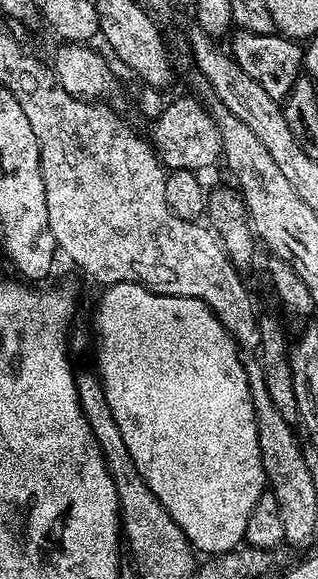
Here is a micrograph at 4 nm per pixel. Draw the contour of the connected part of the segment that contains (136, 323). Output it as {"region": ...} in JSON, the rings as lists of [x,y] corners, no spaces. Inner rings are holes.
{"region":[[[115,282],[103,291],[100,303],[96,306],[96,366],[95,373],[100,375],[100,383],[106,392],[106,404],[110,404],[110,412],[114,412],[114,420],[118,424],[118,432],[122,432],[122,440],[126,440],[126,448],[130,448],[130,456],[134,464],[146,480],[150,492],[170,512],[174,524],[182,528],[193,551],[204,556],[219,556],[237,549],[244,542],[246,520],[250,520],[250,512],[254,504],[258,504],[258,496],[266,493],[266,479],[262,468],[262,456],[258,448],[258,428],[256,413],[250,396],[250,384],[244,371],[241,351],[232,339],[232,333],[219,322],[211,308],[197,298],[182,296],[166,296],[156,294],[145,286],[133,282]]]}

